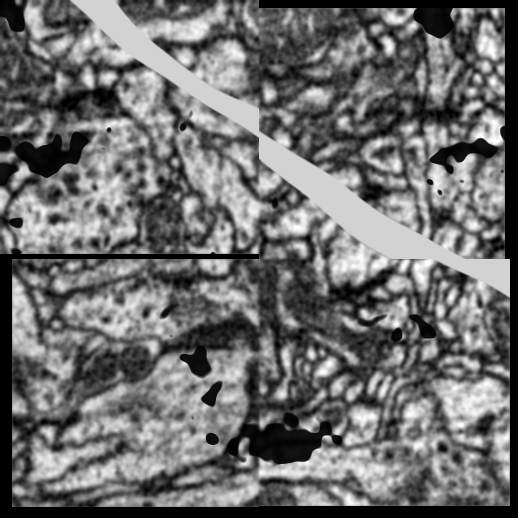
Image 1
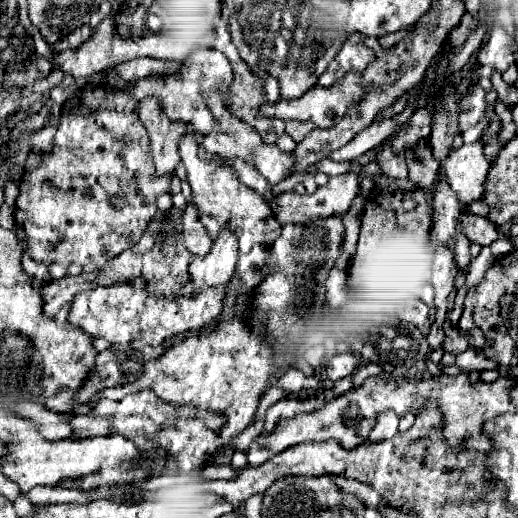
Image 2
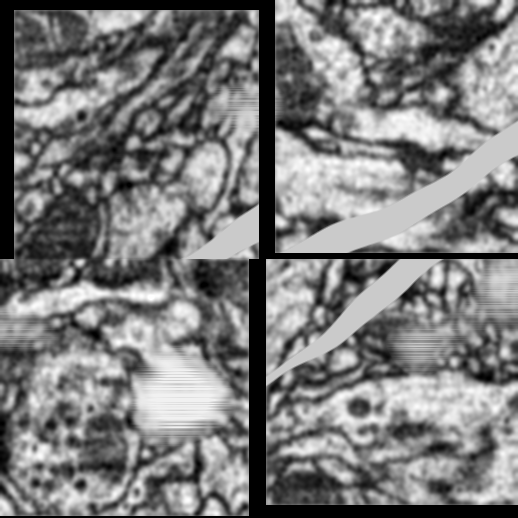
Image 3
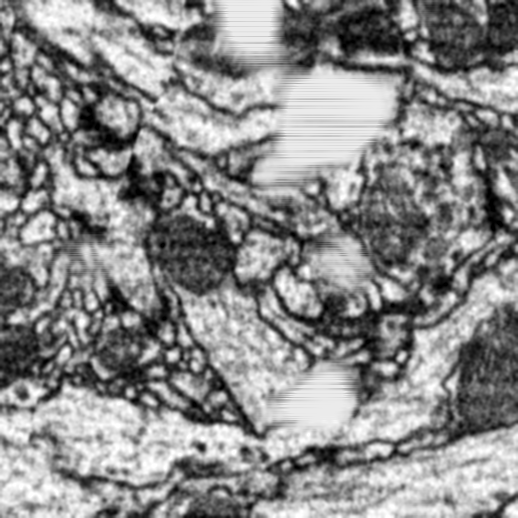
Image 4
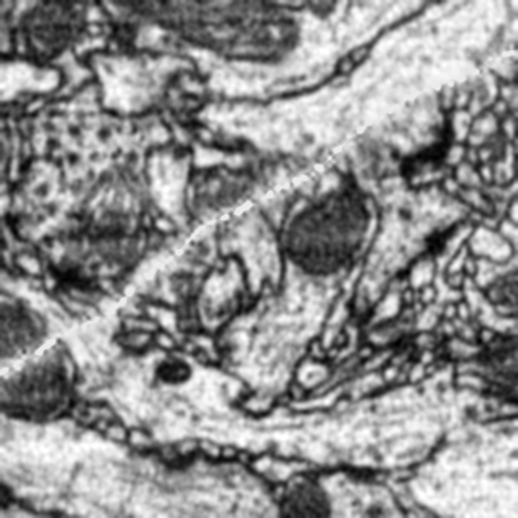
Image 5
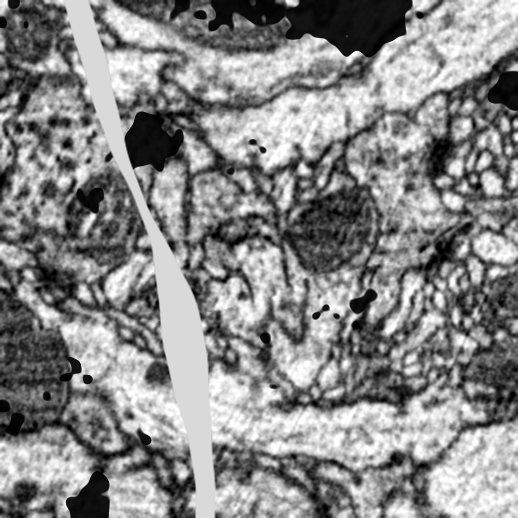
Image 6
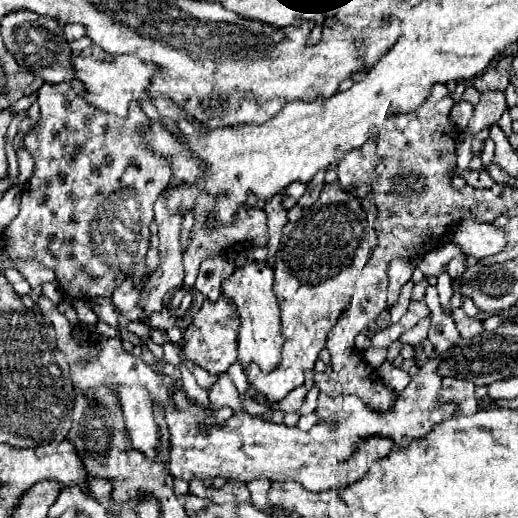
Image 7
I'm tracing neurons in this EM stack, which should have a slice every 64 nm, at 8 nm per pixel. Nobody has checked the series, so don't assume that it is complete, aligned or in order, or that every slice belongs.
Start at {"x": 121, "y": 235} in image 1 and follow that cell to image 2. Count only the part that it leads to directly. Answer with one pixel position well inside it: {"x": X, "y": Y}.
{"x": 92, "y": 198}

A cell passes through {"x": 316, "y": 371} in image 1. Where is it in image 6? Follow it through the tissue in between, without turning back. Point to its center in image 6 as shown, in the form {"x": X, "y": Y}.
{"x": 329, "y": 378}

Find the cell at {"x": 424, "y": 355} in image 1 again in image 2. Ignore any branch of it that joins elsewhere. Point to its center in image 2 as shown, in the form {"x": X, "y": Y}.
{"x": 455, "y": 341}

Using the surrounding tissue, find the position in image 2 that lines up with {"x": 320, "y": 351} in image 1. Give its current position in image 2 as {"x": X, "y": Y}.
{"x": 341, "y": 348}

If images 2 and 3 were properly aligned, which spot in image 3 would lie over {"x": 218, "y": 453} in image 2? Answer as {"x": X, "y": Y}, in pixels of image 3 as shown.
{"x": 498, "y": 196}

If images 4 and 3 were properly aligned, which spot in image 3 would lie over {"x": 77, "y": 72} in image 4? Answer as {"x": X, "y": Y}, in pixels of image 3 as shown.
{"x": 189, "y": 75}

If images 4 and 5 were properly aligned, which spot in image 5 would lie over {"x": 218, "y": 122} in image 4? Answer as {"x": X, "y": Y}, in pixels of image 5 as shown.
{"x": 288, "y": 113}

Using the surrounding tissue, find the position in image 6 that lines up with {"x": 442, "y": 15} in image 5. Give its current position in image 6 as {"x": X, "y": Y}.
{"x": 456, "y": 11}

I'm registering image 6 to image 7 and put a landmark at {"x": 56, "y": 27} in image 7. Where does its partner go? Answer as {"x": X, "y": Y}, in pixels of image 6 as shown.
{"x": 39, "y": 18}

